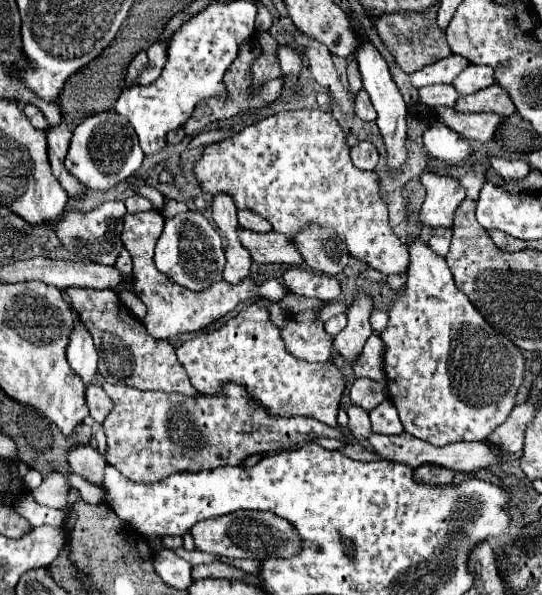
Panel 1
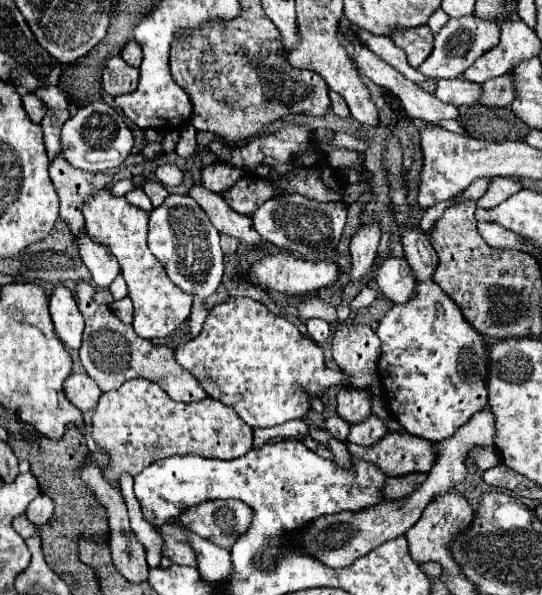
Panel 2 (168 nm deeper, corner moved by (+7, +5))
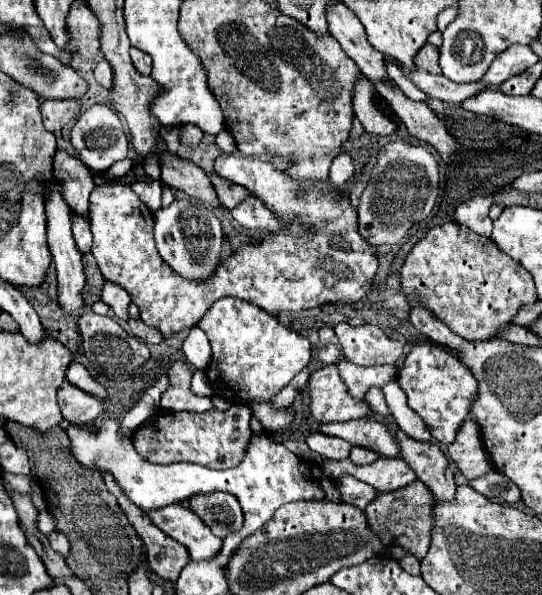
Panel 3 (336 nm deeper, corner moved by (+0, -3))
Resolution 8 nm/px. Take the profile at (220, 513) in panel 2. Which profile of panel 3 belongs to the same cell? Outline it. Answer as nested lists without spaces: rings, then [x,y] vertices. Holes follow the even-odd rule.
[[[211,492],[207,496],[191,496],[189,508],[213,530],[215,536],[225,538],[229,532],[243,526],[243,512],[235,496],[229,492]]]

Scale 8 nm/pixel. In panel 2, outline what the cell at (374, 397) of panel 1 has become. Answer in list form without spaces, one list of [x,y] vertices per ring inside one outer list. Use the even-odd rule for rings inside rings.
[[[342,386],[336,394],[338,402],[338,414],[344,416],[350,424],[366,420],[370,414],[372,404],[372,392],[366,388],[354,388],[354,386]]]

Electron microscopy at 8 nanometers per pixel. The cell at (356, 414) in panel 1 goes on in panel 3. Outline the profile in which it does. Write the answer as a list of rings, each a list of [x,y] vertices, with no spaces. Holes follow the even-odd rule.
[[[309,434],[307,436],[307,446],[317,452],[323,458],[331,458],[331,460],[341,460],[347,458],[351,452],[351,444],[347,444],[345,440],[333,438],[333,436],[325,436],[325,434]]]

